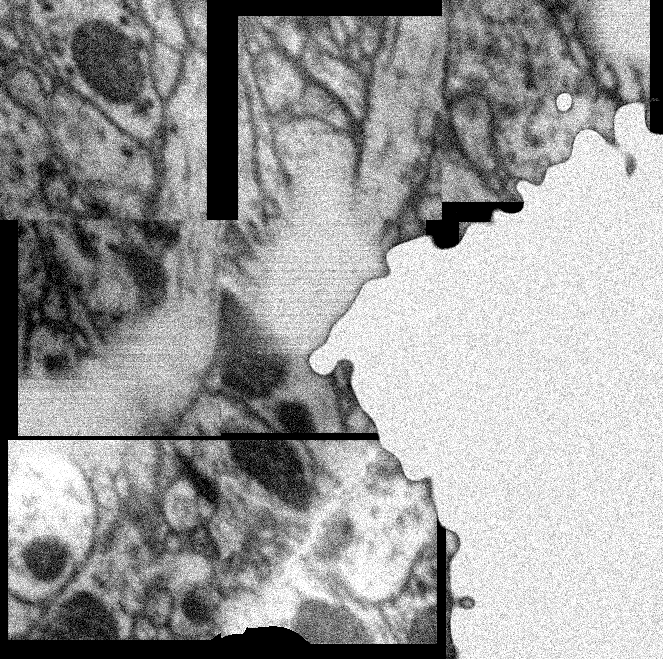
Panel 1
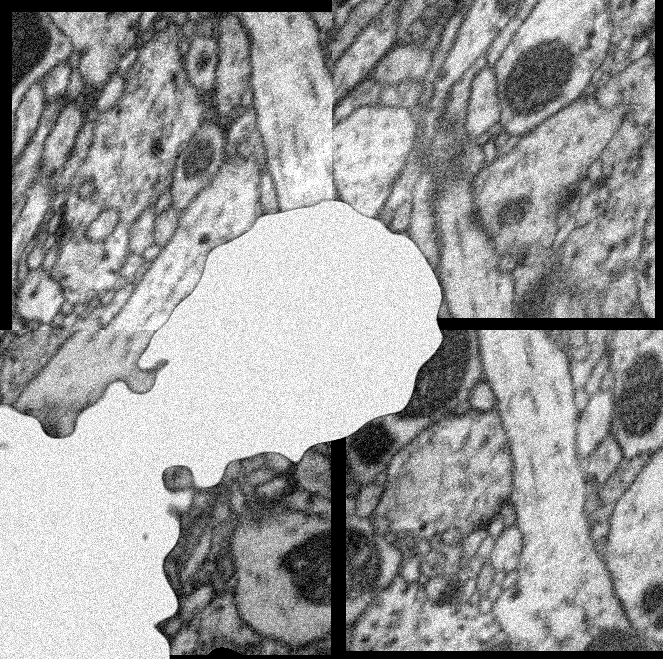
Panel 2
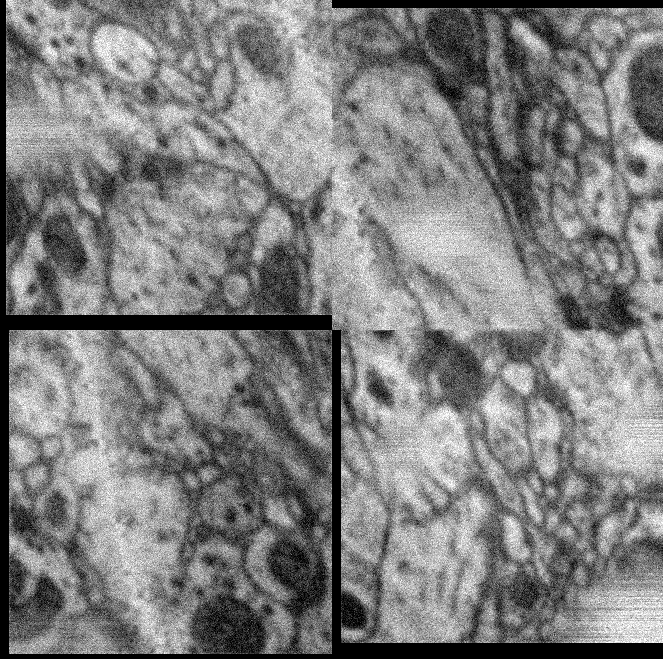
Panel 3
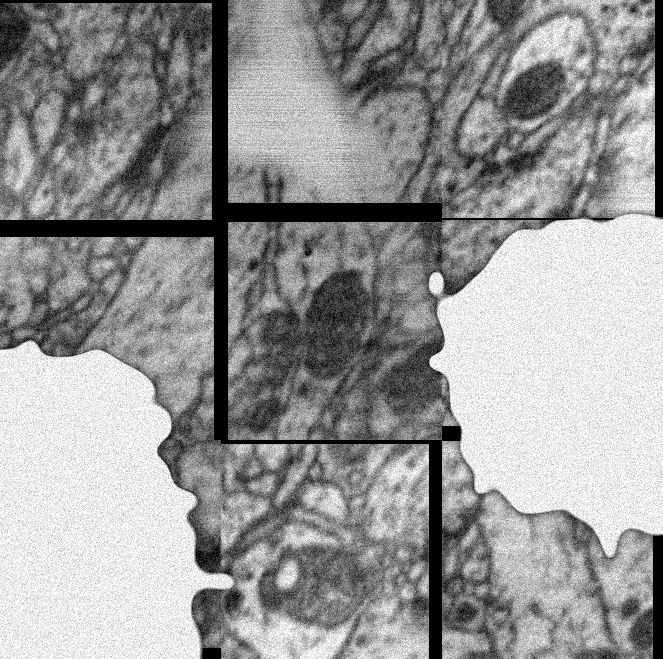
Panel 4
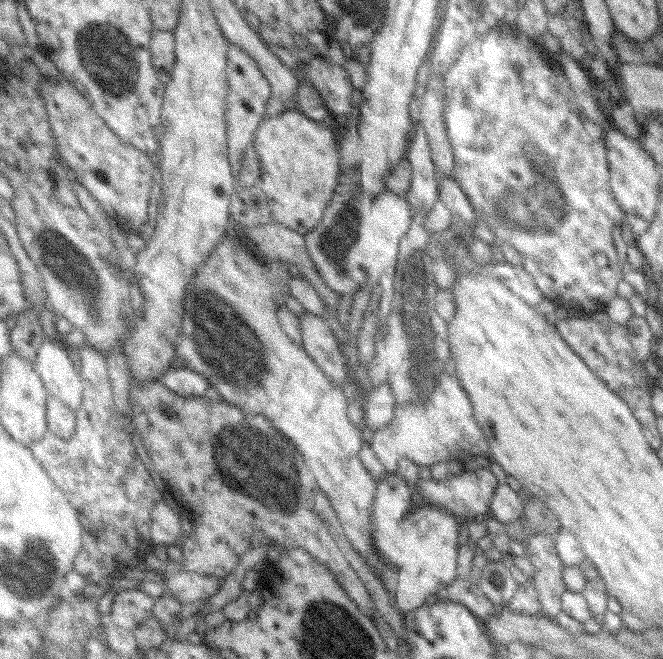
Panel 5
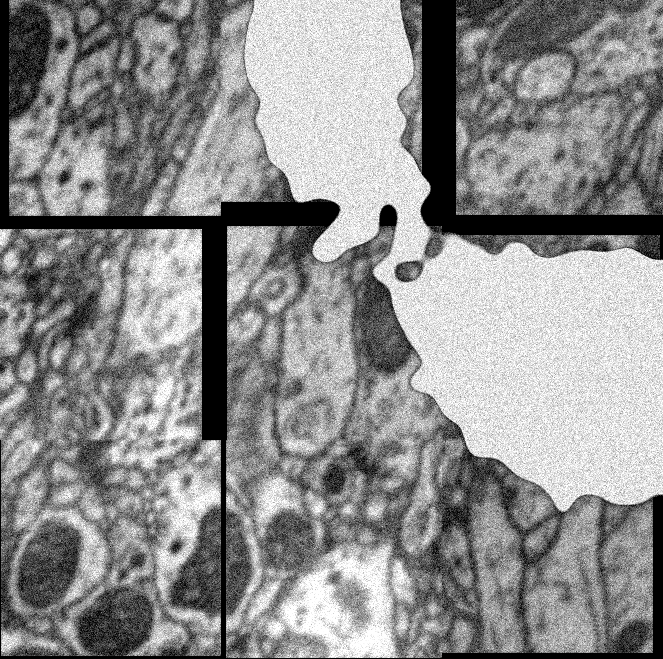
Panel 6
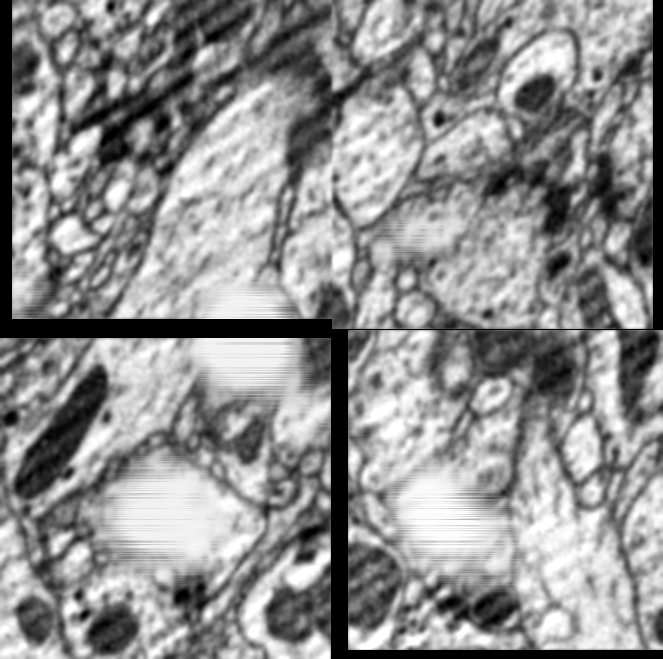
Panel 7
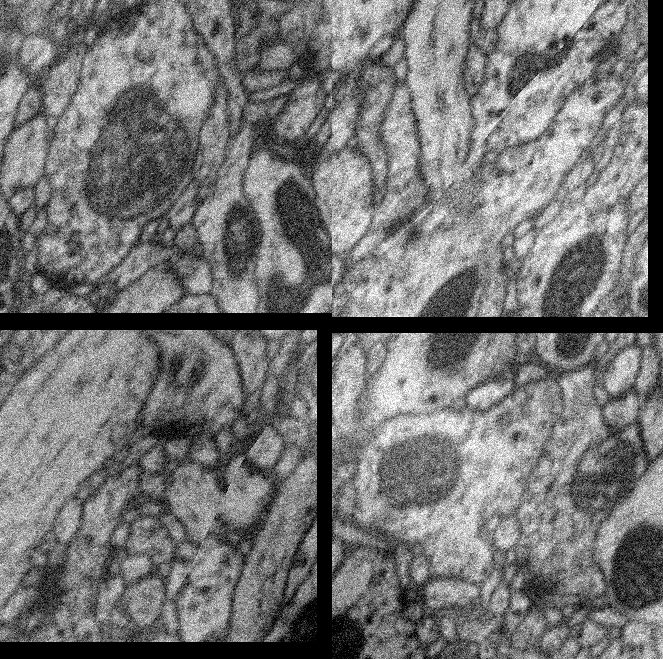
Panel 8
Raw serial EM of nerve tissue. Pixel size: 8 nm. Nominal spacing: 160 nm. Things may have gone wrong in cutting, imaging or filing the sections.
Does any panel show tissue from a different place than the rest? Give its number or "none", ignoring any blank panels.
none

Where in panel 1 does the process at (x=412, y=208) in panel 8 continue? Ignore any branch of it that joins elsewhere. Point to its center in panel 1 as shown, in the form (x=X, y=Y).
(x=278, y=78)

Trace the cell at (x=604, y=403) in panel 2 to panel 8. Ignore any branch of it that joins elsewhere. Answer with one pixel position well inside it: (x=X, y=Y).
(x=619, y=378)

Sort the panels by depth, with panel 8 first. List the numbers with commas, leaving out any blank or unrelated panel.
8, 5, 1, 2, 4, 7, 3, 6

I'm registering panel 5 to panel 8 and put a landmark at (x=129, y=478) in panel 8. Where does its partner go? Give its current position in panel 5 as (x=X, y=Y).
(x=509, y=504)

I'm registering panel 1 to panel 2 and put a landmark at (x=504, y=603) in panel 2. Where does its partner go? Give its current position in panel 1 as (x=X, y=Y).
(x=190, y=568)

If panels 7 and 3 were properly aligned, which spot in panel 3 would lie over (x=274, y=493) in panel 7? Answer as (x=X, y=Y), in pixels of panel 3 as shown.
(x=62, y=469)

